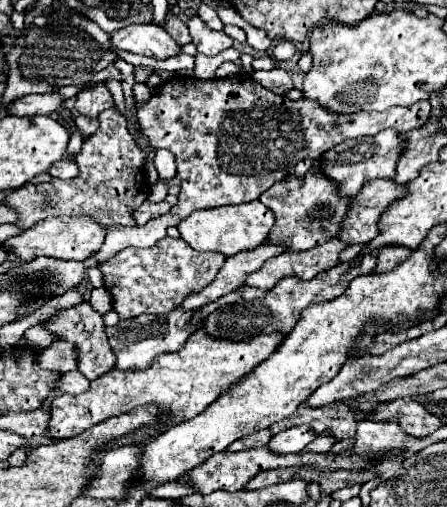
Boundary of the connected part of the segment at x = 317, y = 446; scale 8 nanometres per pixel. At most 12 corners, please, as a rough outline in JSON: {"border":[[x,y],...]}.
{"border":[[319,435],[309,447],[315,453],[327,453],[335,439]]}

